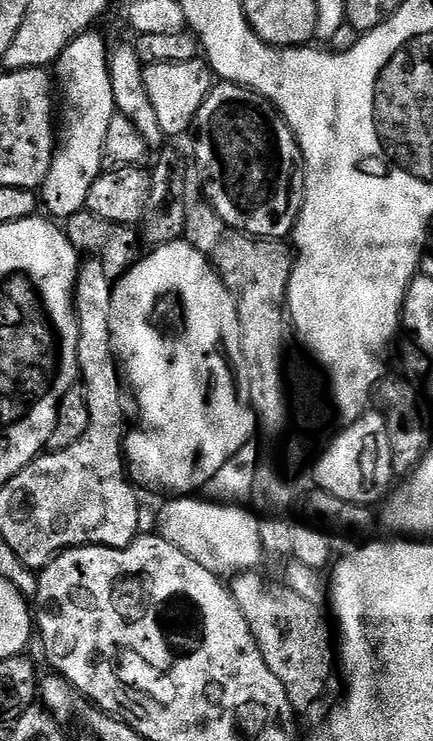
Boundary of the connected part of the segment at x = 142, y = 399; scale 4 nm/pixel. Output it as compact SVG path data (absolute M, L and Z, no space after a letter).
M183 239L172 244L161 244L153 247L152 252L136 261L136 265L119 277L118 283L112 289L112 313L110 314L110 334L112 335L112 351L122 369L123 379L132 387L136 395L136 408L140 411L140 425L127 433L123 450L130 476L137 485L145 484L148 488L165 488L168 494L192 494L203 489L222 470L222 466L239 450L247 440L253 439L258 428L256 409L252 407L251 387L240 388L240 375L246 369L238 310L234 298L228 288L220 280L220 275L209 264L208 259L196 247Z

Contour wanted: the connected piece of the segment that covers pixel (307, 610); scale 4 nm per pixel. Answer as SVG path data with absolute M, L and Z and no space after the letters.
M240 574L230 584L234 602L242 610L270 674L282 682L293 713L312 712L328 692L334 672L334 644L328 641L321 609L310 606L286 586L271 588L260 574Z

